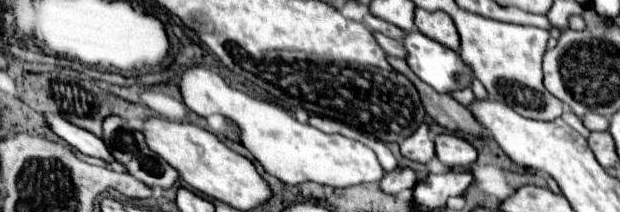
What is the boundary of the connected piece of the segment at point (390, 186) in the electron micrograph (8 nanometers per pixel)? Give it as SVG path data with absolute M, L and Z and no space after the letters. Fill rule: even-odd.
M394 169L392 173L386 173L386 177L380 181L380 189L388 195L396 195L404 189L412 189L416 185L416 173L412 169Z

